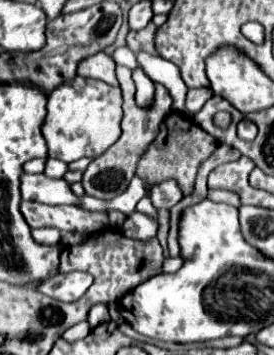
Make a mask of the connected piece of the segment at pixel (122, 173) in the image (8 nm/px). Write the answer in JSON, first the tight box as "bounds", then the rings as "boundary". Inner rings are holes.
{"bounds":[83,67,171,201],"boundary":[[[119,67],[117,79],[119,79],[119,87],[123,91],[123,121],[121,121],[123,133],[121,133],[119,141],[111,149],[107,149],[107,153],[93,159],[87,167],[87,171],[83,173],[85,193],[91,195],[91,197],[97,197],[97,199],[103,199],[103,201],[111,201],[127,189],[129,181],[135,175],[135,165],[137,165],[141,153],[147,149],[151,139],[155,139],[163,115],[167,115],[167,111],[171,111],[171,95],[163,85],[157,83],[155,99],[149,107],[139,107],[137,101],[135,101],[135,83],[133,83],[133,77],[131,77],[131,69]]]}

